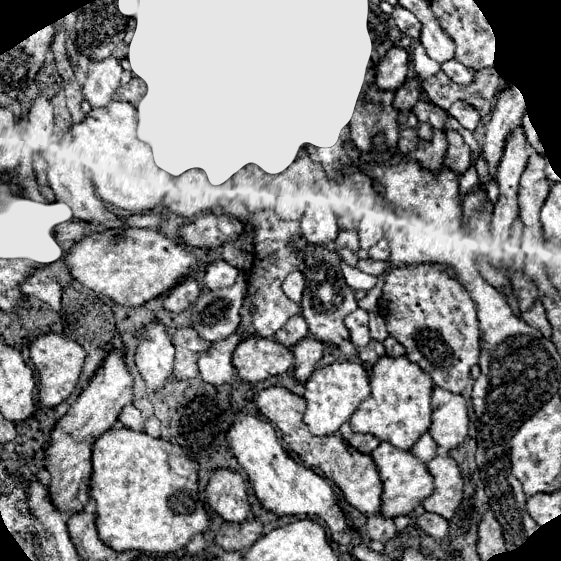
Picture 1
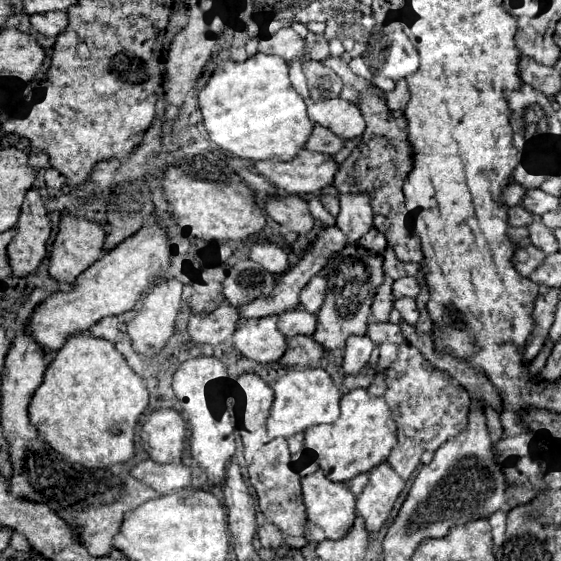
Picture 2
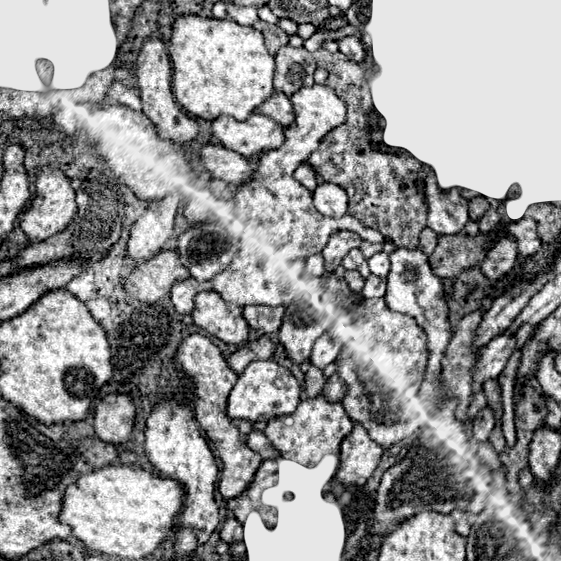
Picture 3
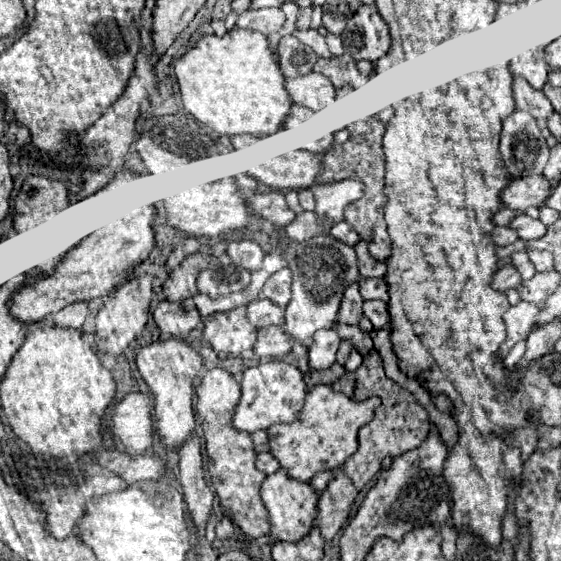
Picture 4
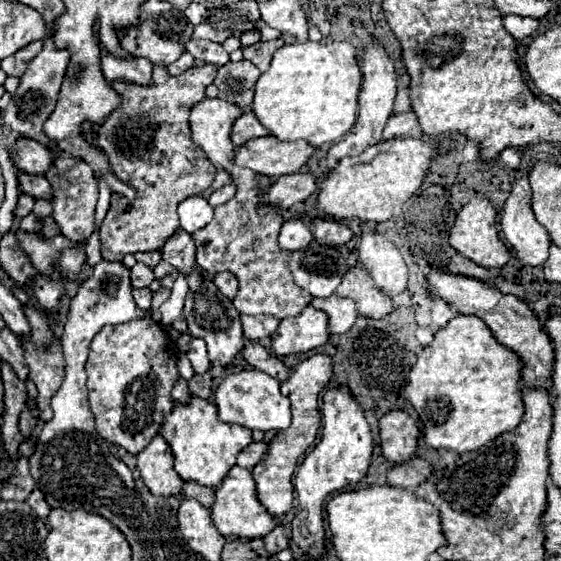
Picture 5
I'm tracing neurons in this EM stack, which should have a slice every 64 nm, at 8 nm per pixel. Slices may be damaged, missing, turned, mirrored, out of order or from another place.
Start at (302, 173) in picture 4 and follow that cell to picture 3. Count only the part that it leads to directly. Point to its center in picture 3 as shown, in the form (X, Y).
(249, 138)

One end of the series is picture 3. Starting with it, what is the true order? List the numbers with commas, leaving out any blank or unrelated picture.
3, 5, 1, 2, 4

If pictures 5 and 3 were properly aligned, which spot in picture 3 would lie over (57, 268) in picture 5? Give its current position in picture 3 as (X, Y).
(463, 262)

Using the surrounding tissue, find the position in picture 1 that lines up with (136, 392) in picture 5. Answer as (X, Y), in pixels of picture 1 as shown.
(430, 335)

